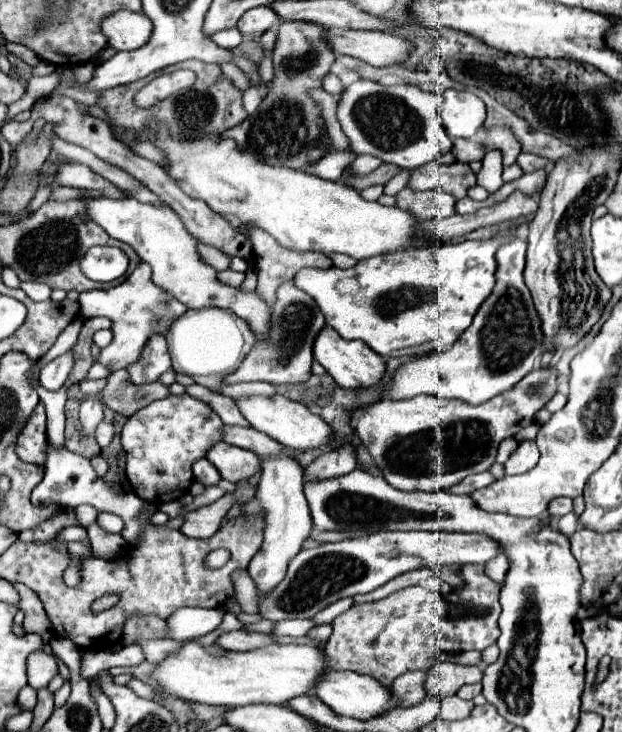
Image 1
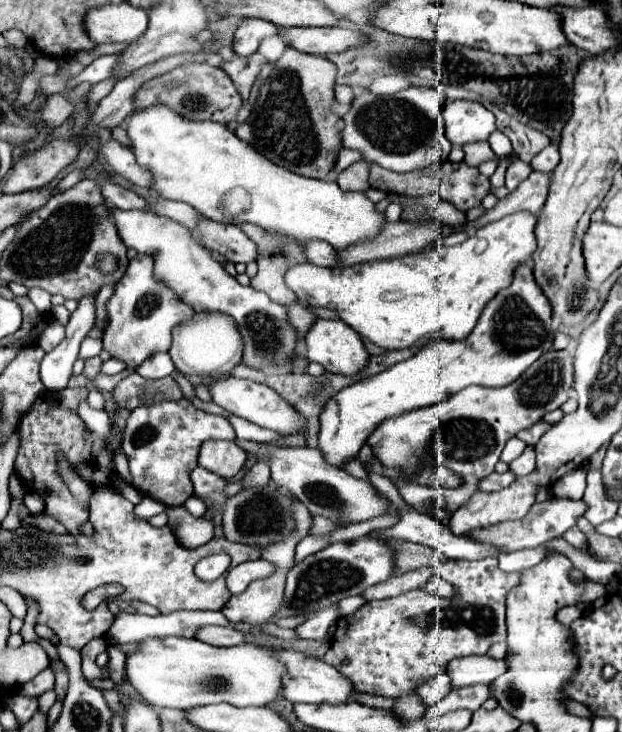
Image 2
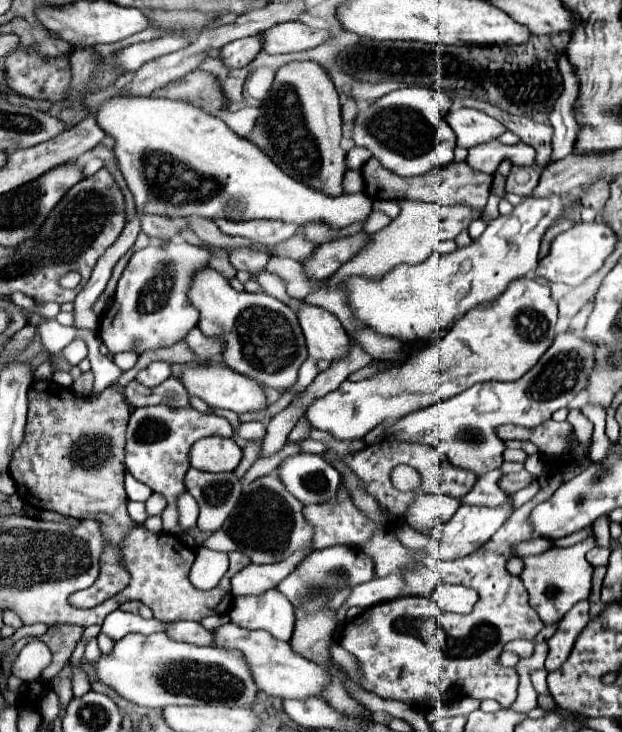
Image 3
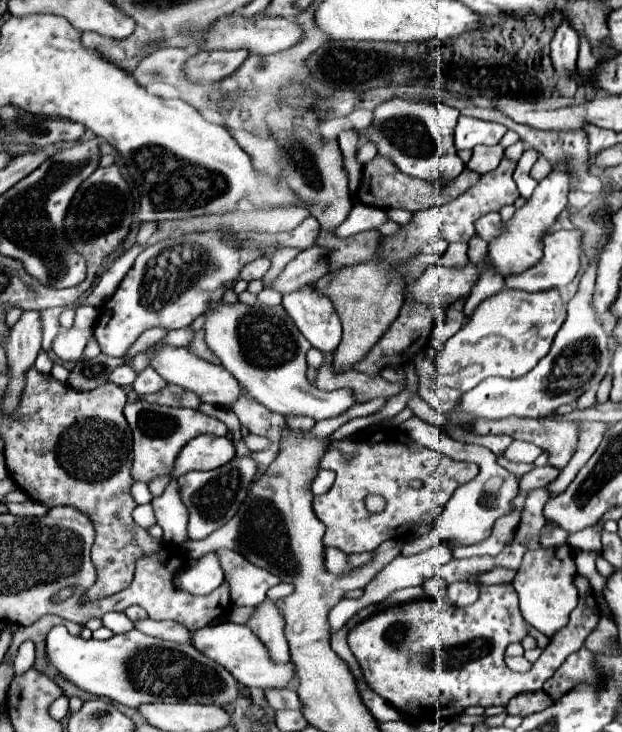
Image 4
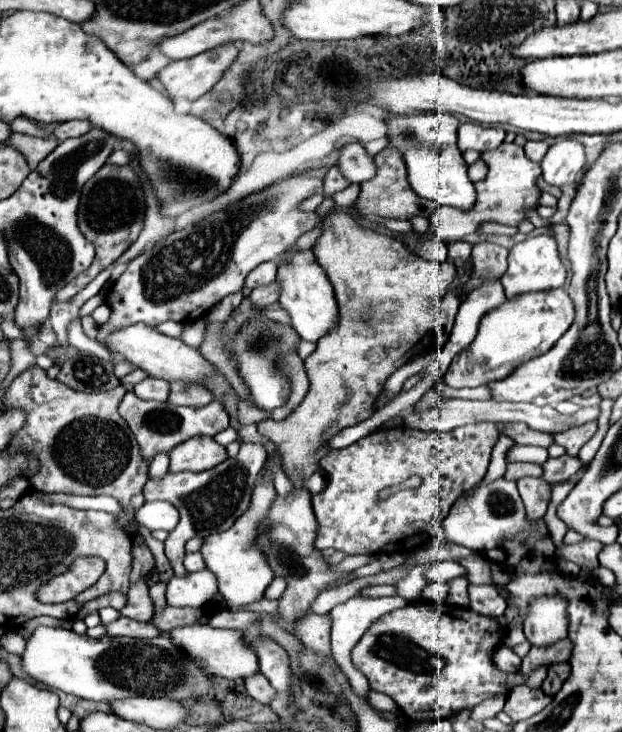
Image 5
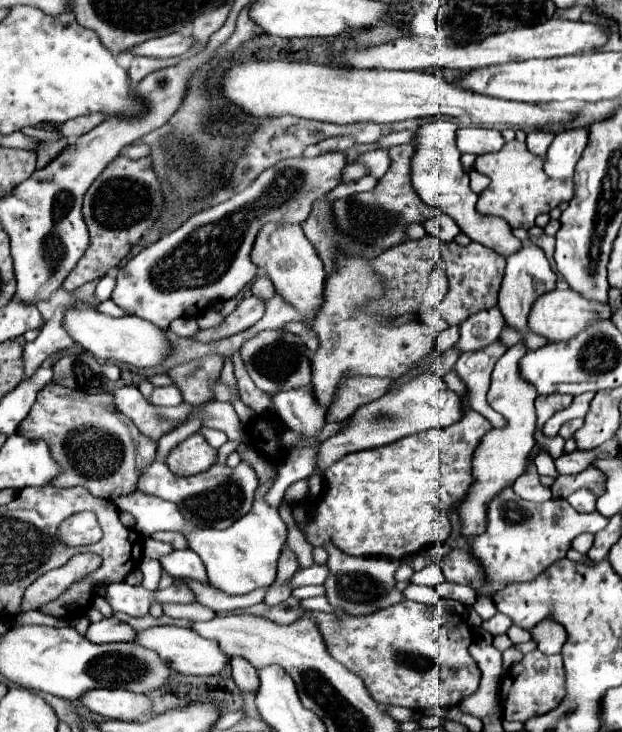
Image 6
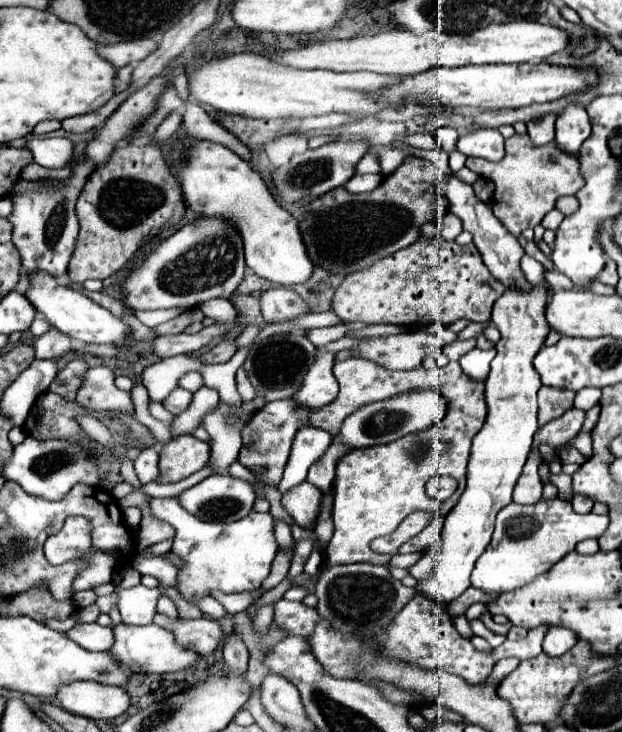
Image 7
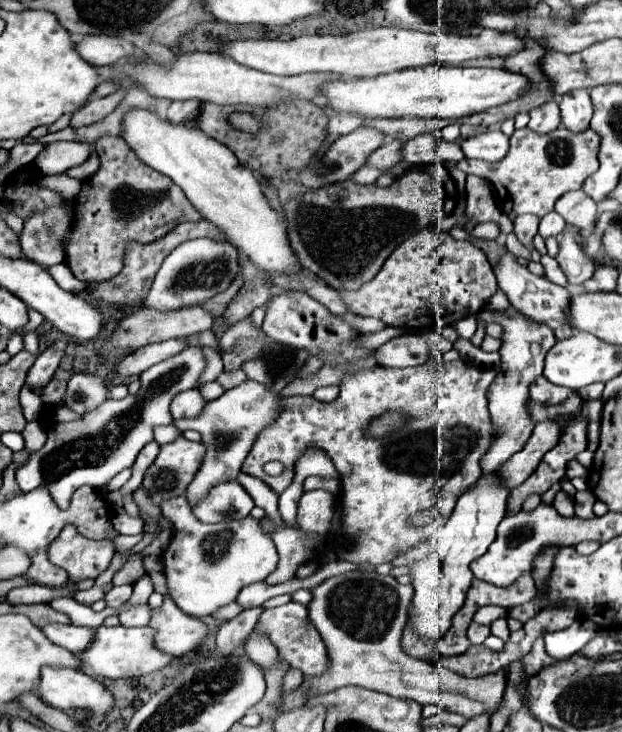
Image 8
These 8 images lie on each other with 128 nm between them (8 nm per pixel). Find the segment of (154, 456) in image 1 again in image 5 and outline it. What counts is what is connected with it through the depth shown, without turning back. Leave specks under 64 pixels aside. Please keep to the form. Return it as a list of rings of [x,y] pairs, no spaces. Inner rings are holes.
[[[128,392],[124,396],[124,400],[120,402],[118,412],[128,422],[130,430],[134,432],[142,458],[146,462],[150,462],[160,452],[170,452],[174,446],[178,446],[180,442],[184,442],[192,436],[202,436],[202,434],[216,436],[218,432],[222,432],[230,426],[228,414],[220,402],[210,402],[204,408],[190,408],[190,406],[174,406],[168,402],[146,402],[146,400],[136,398],[134,392]]]

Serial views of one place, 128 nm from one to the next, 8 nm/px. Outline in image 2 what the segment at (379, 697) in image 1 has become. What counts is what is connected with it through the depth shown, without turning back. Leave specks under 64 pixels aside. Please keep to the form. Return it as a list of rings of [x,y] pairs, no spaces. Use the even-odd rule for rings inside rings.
[[[274,648],[274,650],[278,658],[286,662],[288,666],[288,678],[284,678],[284,690],[282,690],[284,698],[288,698],[290,702],[318,702],[318,704],[320,702],[328,702],[328,704],[352,702],[352,692],[354,692],[352,680],[340,674],[334,666],[328,666],[322,660],[304,656],[294,650],[280,650],[280,648]]]

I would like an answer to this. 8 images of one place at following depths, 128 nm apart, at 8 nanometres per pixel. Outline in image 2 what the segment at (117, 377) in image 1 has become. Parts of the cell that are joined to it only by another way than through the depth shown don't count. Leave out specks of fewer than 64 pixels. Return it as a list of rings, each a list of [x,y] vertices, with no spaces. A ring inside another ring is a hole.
[[[132,372],[112,390],[114,402],[126,410],[134,410],[142,404],[154,404],[162,400],[180,400],[182,390],[172,376],[162,380],[144,380],[140,374]]]

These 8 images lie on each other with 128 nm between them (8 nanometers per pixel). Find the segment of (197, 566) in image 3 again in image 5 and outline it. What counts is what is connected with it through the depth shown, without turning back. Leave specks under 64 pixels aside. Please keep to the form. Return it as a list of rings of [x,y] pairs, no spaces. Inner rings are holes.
[[[204,568],[200,572],[188,572],[184,576],[174,576],[168,582],[166,600],[172,606],[204,606],[204,602],[210,602],[210,598],[218,594],[216,576]]]

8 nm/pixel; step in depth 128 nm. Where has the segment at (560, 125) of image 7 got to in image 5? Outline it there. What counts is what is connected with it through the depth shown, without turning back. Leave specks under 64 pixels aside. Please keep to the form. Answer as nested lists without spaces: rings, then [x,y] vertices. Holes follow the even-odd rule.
[[[562,140],[550,146],[542,160],[542,176],[552,186],[564,186],[580,180],[580,172],[586,164],[584,146],[574,140]]]

